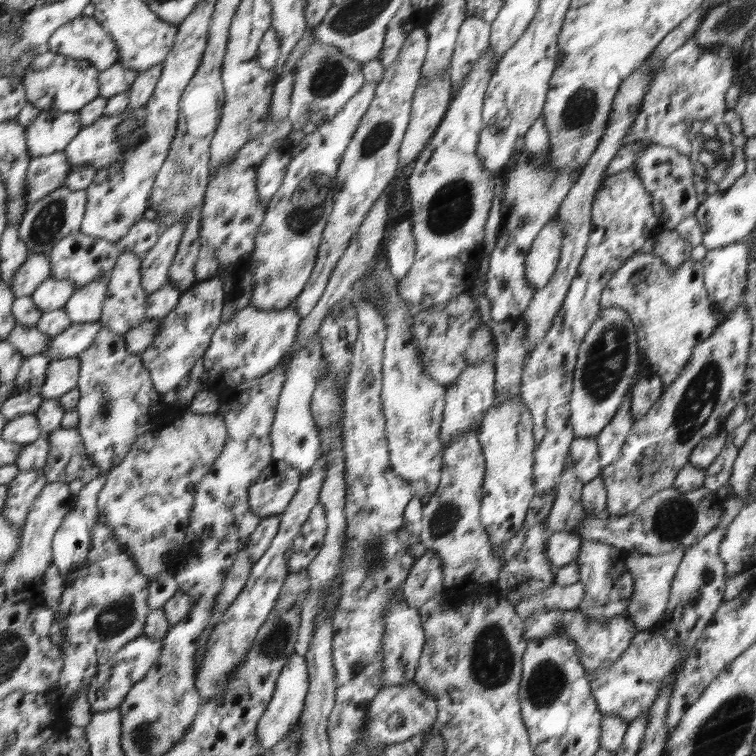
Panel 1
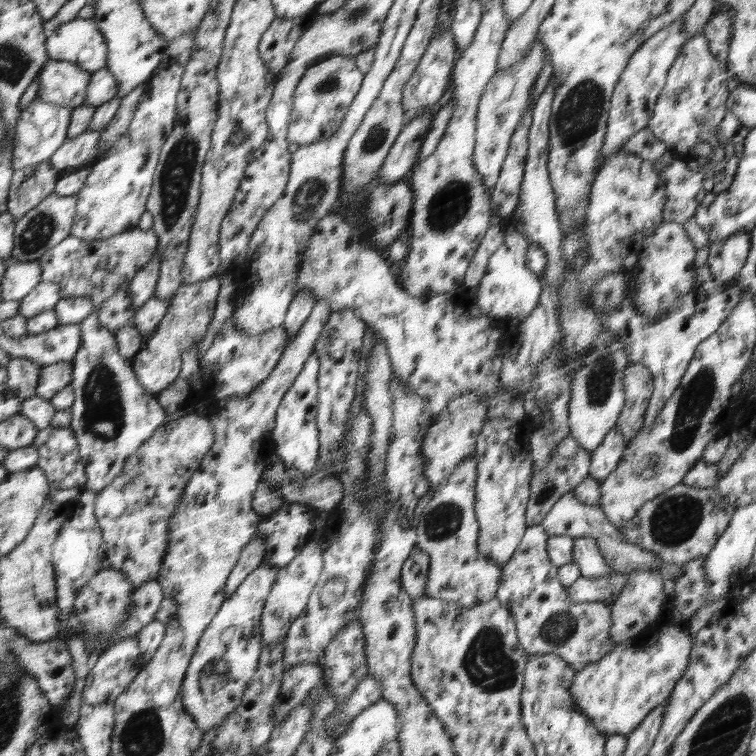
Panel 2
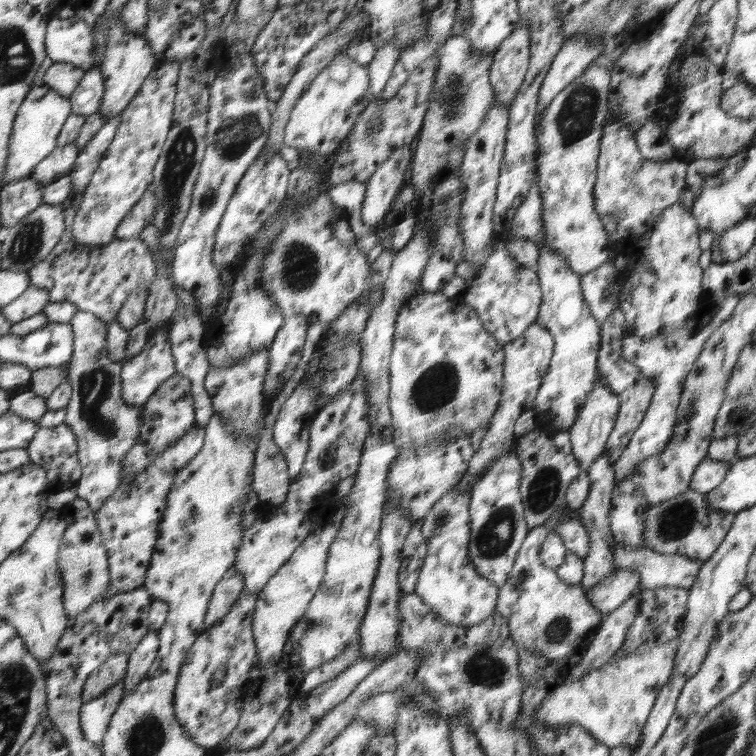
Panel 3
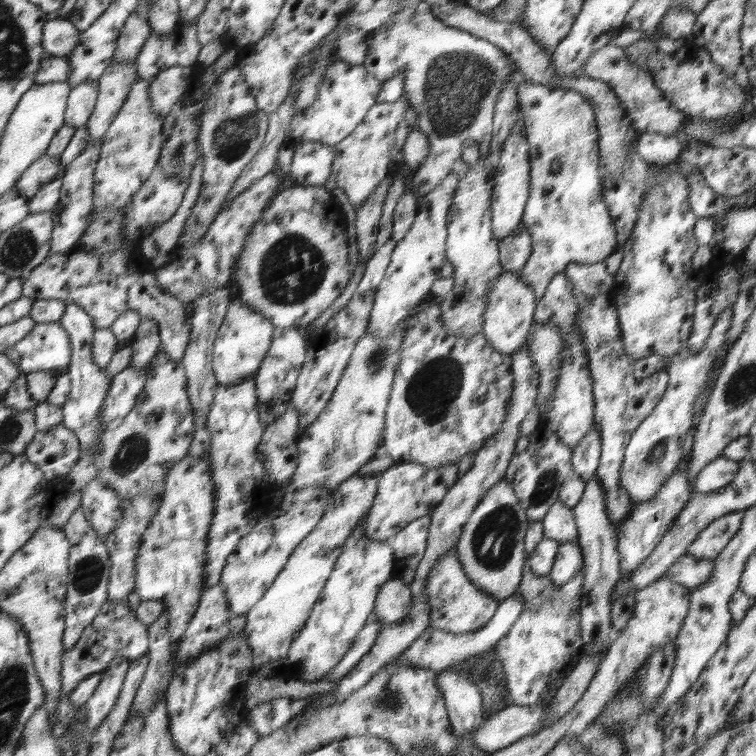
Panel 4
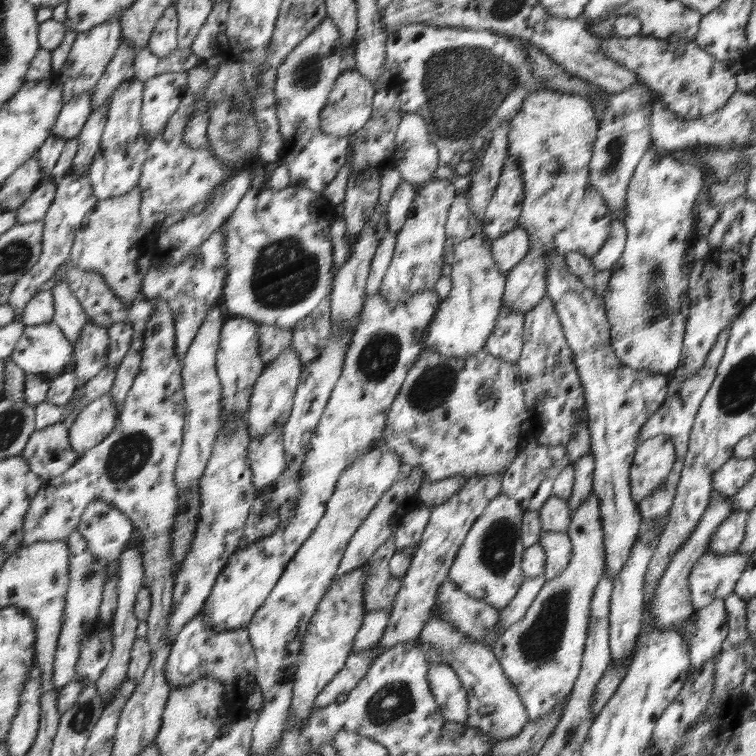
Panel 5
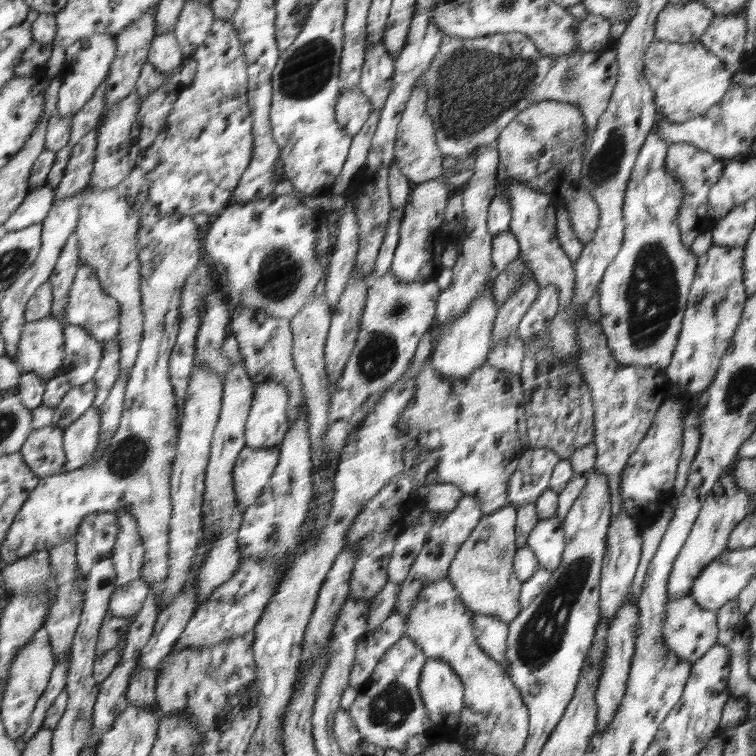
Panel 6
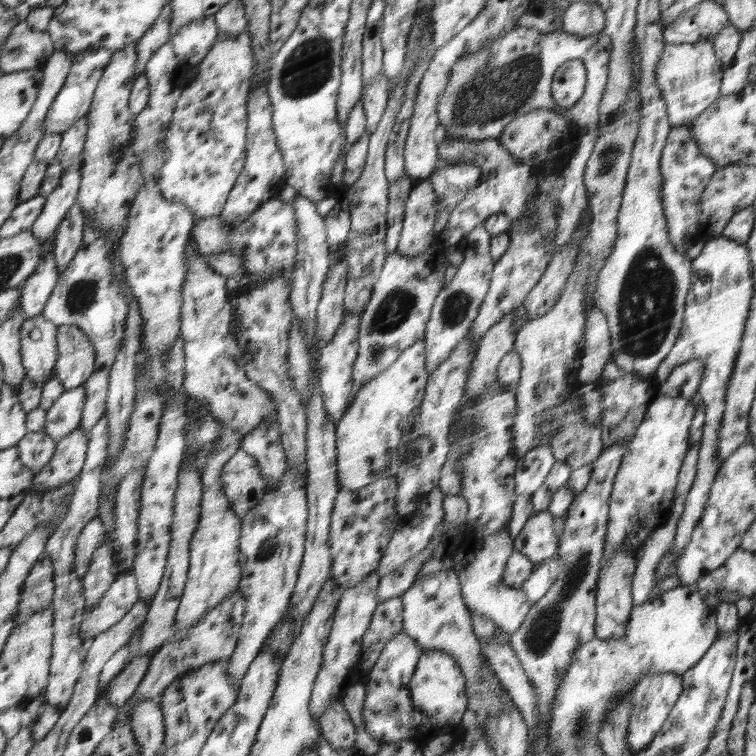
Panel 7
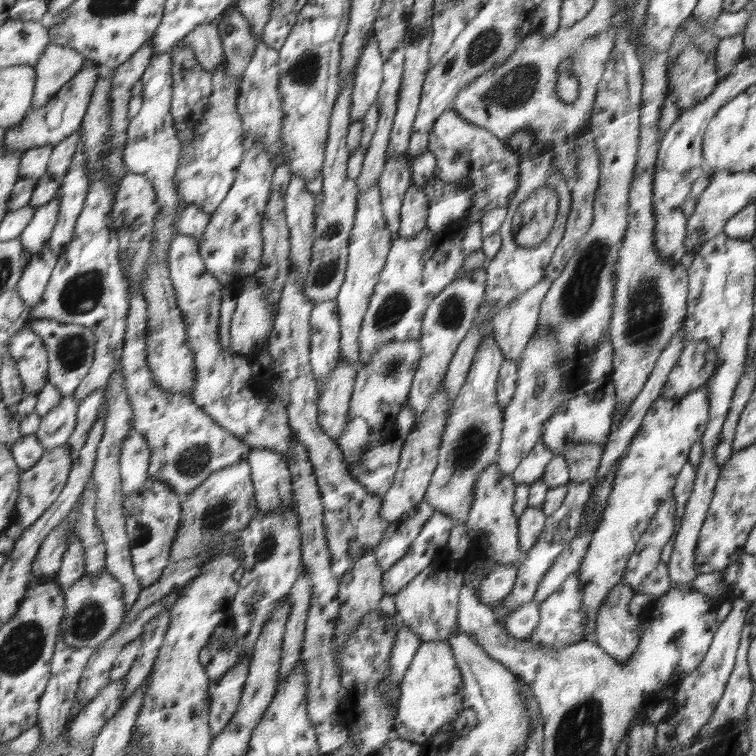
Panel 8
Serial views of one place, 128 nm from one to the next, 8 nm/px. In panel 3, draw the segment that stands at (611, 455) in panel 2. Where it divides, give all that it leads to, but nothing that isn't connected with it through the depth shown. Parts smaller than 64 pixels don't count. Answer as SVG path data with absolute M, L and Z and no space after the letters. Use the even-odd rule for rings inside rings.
M603 451L594 461L593 466L587 470L586 475L591 484L590 490L582 506L577 509L579 516L581 516L579 522L581 522L589 536L589 549L584 559L584 579L580 583L584 591L596 587L602 579L615 571L614 565L612 565L614 563L614 553L611 551L611 548L613 548L613 534L609 514L612 491L615 489L616 482L615 472L608 457L607 452Z

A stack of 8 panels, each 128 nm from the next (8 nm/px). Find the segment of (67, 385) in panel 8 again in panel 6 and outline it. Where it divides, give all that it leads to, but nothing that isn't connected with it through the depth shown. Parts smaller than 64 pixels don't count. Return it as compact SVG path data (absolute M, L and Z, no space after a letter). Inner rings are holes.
M76 324L65 327L65 335L67 355L63 374L70 377L74 387L92 382L105 358L106 343L88 328Z

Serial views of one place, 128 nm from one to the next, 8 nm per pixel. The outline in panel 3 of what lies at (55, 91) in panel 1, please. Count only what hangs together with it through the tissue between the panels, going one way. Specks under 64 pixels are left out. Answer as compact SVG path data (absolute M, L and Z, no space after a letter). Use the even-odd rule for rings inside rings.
M69 62L49 63L50 70L46 73L46 85L54 88L60 96L71 99L80 88L87 71Z

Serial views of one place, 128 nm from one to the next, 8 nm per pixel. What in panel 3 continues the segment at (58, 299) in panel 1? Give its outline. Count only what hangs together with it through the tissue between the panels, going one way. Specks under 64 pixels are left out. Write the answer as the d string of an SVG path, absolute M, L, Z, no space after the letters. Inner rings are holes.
M30 287L18 300L5 306L1 311L8 320L19 323L40 314L52 302L49 290Z

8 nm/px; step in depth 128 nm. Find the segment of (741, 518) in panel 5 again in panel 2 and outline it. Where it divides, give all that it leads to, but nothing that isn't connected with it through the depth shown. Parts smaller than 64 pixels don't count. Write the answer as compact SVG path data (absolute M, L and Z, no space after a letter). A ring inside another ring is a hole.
M683 482L650 500L633 519L618 528L628 542L653 552L658 560L682 566L697 556L706 556L712 550L734 511L735 508L719 495L716 486L696 488Z

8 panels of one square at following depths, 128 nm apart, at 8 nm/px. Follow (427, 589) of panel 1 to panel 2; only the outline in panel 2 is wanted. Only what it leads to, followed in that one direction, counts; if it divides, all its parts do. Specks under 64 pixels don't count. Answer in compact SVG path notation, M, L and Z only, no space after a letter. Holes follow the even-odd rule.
M420 547L413 548L401 570L401 584L412 600L426 597L426 584L430 574L430 558Z

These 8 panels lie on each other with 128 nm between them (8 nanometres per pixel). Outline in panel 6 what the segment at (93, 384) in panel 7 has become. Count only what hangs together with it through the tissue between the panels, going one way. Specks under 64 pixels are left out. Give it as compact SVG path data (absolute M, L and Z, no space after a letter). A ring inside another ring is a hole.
M120 337L113 342L106 343L105 358L95 381L98 383L98 396L95 407L103 410L113 388L121 377L122 370L122 345Z

